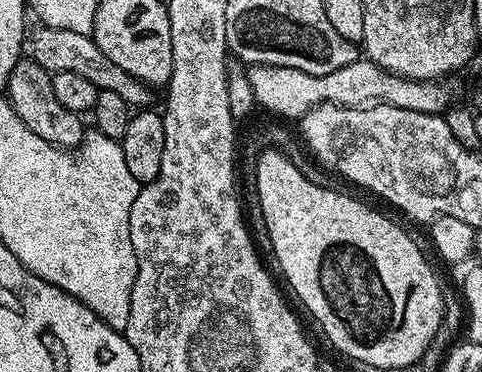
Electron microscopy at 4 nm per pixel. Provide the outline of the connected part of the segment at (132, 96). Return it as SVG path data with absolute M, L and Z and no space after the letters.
M40 28L32 34L33 53L31 60L39 63L48 73L62 73L63 71L75 71L75 75L83 75L83 79L91 79L95 83L97 90L106 89L115 91L115 95L120 95L130 107L145 107L150 104L154 90L143 84L139 79L127 75L123 67L118 67L116 63L111 63L103 51L93 41L90 35L79 35L76 31L63 31L62 29Z

